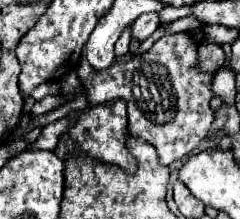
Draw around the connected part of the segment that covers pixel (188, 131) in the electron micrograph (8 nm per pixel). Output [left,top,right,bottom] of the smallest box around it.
[78,32,214,166]

